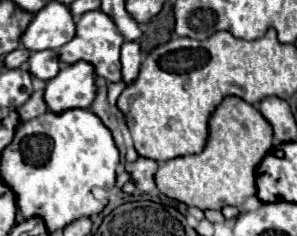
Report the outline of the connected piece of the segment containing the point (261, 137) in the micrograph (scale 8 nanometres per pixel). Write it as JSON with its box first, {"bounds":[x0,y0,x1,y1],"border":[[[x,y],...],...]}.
{"bounds":[156,96,274,220],"border":[[[230,96],[214,110],[214,114],[210,118],[210,136],[208,136],[206,148],[194,156],[178,156],[174,160],[162,162],[156,172],[156,186],[162,194],[166,194],[172,200],[184,202],[188,206],[196,206],[188,208],[188,215],[197,220],[205,217],[202,210],[208,210],[208,208],[214,208],[214,210],[222,210],[224,206],[240,208],[250,196],[256,194],[256,168],[262,162],[264,154],[268,154],[268,150],[272,148],[272,138],[274,138],[272,126],[260,114],[260,110],[254,108],[252,104],[244,102],[242,98]]]}

